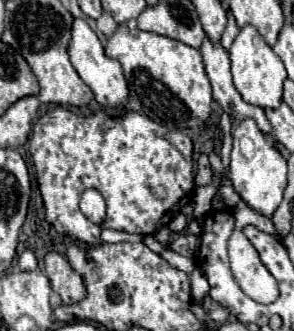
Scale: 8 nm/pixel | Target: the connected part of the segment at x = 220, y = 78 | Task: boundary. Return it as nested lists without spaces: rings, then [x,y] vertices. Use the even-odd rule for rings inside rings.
[[[206,36],[200,46],[200,52],[204,56],[204,66],[206,66],[210,84],[212,84],[214,100],[220,104],[220,108],[236,120],[254,118],[256,124],[260,126],[260,130],[272,132],[272,128],[268,126],[268,120],[264,116],[264,110],[244,102],[240,98],[240,94],[236,92],[236,88],[232,86],[230,60],[228,60],[228,52],[222,48],[222,44],[216,44]]]

